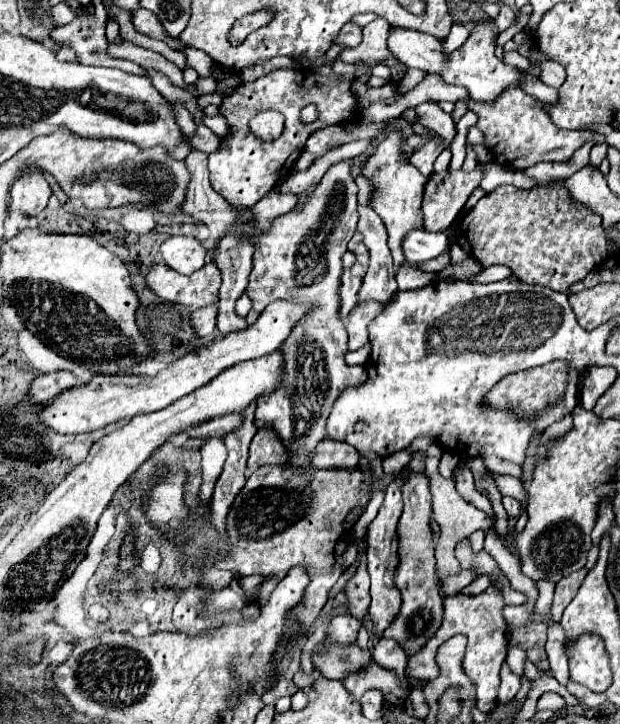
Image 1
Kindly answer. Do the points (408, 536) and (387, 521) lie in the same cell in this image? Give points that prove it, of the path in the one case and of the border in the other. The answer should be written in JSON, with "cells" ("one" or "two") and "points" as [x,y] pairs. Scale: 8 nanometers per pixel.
{"cells":"two","points":[[399,590],[395,585],[393,575],[399,564],[397,525],[404,507],[402,484],[403,479],[407,476],[407,471]]}

